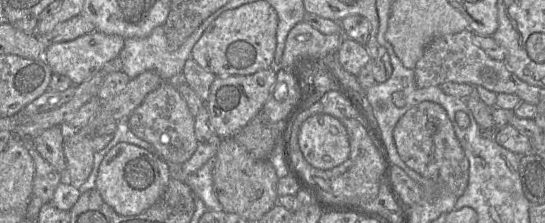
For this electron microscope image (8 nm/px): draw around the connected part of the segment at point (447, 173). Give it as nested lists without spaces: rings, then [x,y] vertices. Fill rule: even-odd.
[[[424,101],[413,106],[395,125],[393,138],[400,158],[410,169],[438,185],[446,185],[456,197],[463,195],[468,186],[469,161],[441,105]]]

